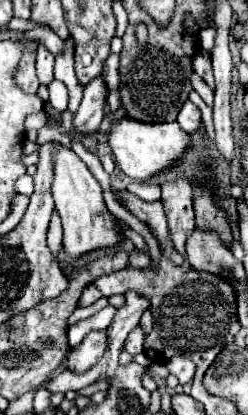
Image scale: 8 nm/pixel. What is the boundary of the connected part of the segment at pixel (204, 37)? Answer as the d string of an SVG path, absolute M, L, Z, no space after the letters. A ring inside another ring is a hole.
M204 28L204 32L200 32L200 46L210 54L214 48L214 38L216 38L216 28Z

